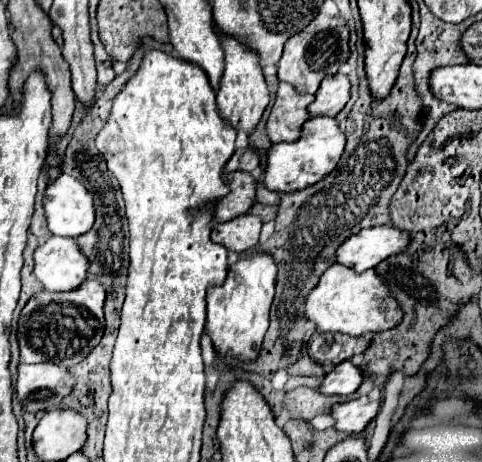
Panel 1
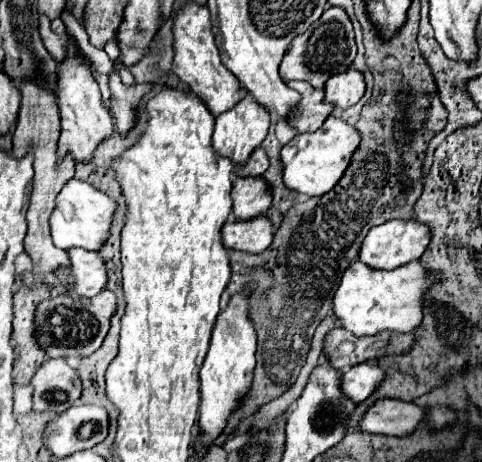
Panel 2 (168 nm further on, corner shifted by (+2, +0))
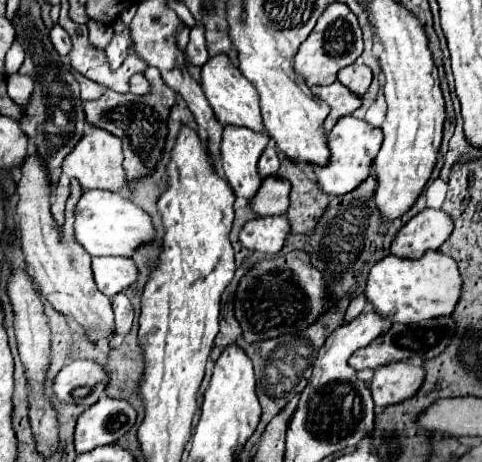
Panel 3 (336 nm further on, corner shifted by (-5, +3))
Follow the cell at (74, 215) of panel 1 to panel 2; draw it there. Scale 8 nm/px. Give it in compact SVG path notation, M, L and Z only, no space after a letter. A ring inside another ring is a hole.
M68 180L60 194L56 196L56 208L52 210L52 220L50 220L50 230L52 230L52 240L58 248L68 250L72 246L86 248L86 250L98 250L104 240L108 238L108 228L112 222L114 214L114 200L108 198L104 192L96 190L94 186L82 182L82 180Z

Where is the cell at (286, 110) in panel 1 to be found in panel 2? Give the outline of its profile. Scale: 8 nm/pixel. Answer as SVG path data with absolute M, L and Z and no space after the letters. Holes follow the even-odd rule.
M288 82L290 88L300 92L300 116L292 116L292 120L286 120L296 134L316 132L324 120L332 114L334 106L324 102L324 90L312 88L308 82Z

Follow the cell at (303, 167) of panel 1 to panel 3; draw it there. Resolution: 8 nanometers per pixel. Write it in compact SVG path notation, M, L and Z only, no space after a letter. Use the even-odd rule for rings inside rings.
M353 115L339 119L339 123L329 133L329 149L331 149L329 165L325 165L325 167L315 165L315 169L313 169L313 173L317 175L319 187L329 195L345 195L345 193L353 191L357 185L361 185L361 181L365 181L369 177L371 163L373 163L375 155L379 153L381 141L383 141L381 129L369 125L367 121L357 119Z

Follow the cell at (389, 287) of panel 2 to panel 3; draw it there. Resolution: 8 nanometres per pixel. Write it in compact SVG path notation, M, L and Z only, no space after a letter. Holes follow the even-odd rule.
M427 251L419 259L403 259L389 255L379 261L367 279L365 295L377 313L395 313L395 323L419 323L433 317L451 315L461 297L461 275L455 259L441 251Z

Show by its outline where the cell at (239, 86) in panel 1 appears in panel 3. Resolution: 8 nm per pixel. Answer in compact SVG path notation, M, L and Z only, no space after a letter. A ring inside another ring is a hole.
M225 127L223 141L221 141L221 167L235 197L245 197L249 201L257 193L261 183L261 177L257 173L257 161L267 143L269 143L269 137L265 131L251 133L251 129L245 129L245 127Z

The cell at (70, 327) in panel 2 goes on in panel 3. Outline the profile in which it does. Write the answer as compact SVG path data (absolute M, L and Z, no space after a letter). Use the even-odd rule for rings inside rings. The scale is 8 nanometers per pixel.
M117 293L111 299L111 303L115 311L115 335L123 339L131 331L131 325L133 325L133 307L125 293Z

